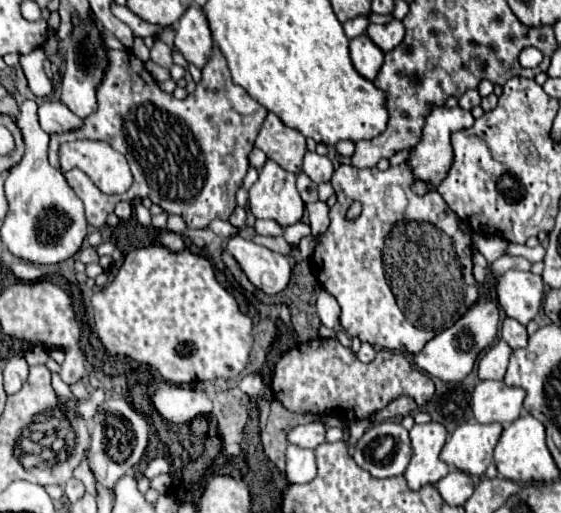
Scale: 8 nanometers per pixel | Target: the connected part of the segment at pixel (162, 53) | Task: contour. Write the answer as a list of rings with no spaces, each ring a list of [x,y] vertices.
[[[159,39],[155,41],[155,45],[151,49],[151,61],[157,63],[157,65],[161,65],[161,67],[167,67],[167,69],[173,65],[171,49],[163,41],[159,41]]]

